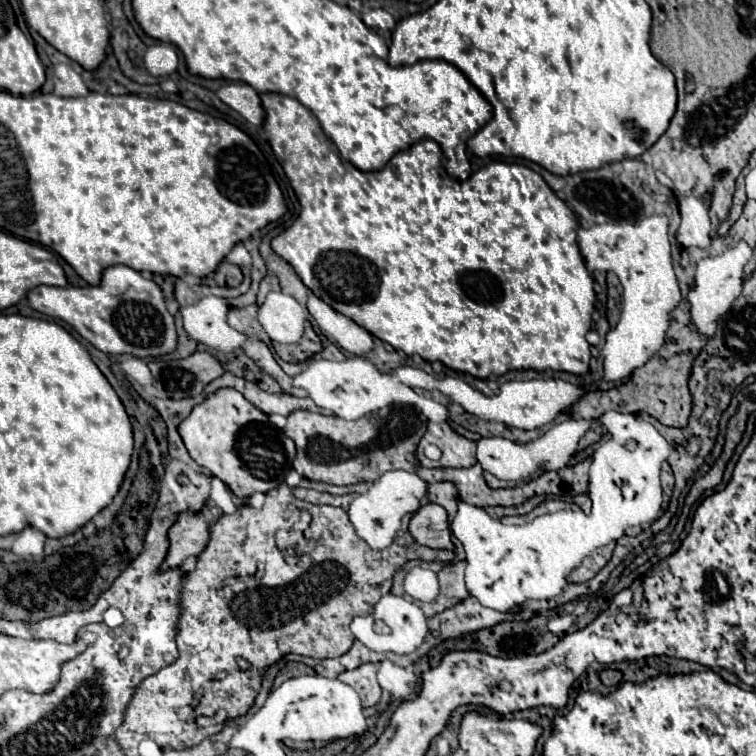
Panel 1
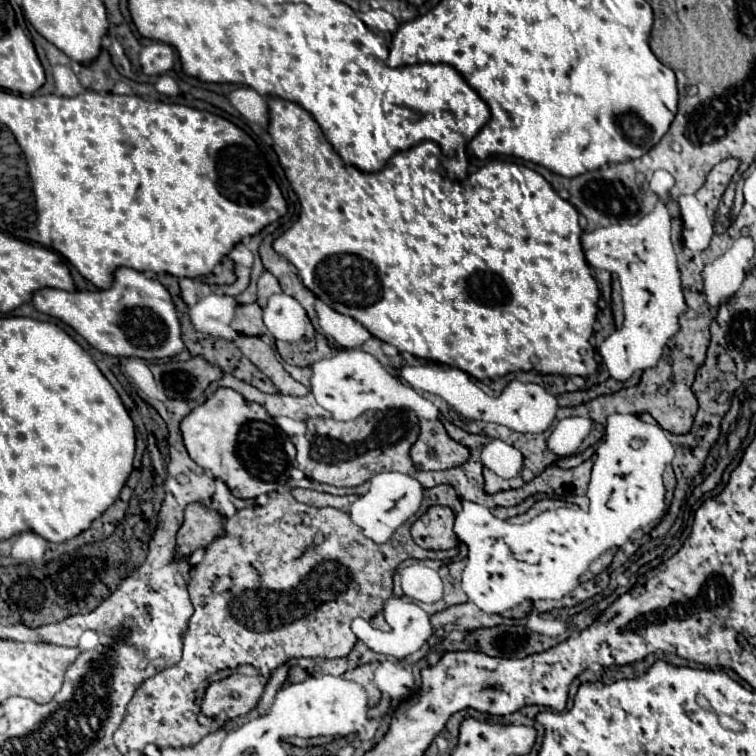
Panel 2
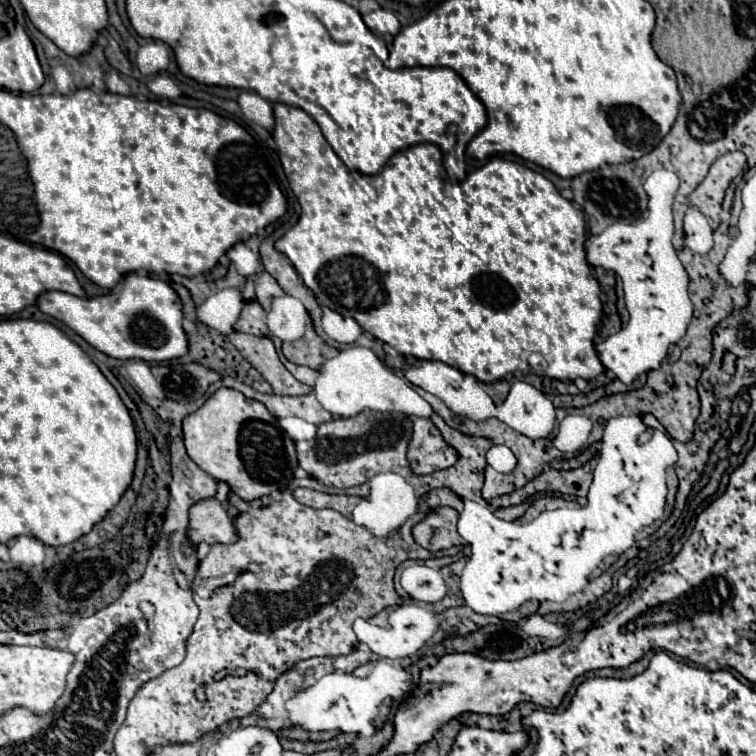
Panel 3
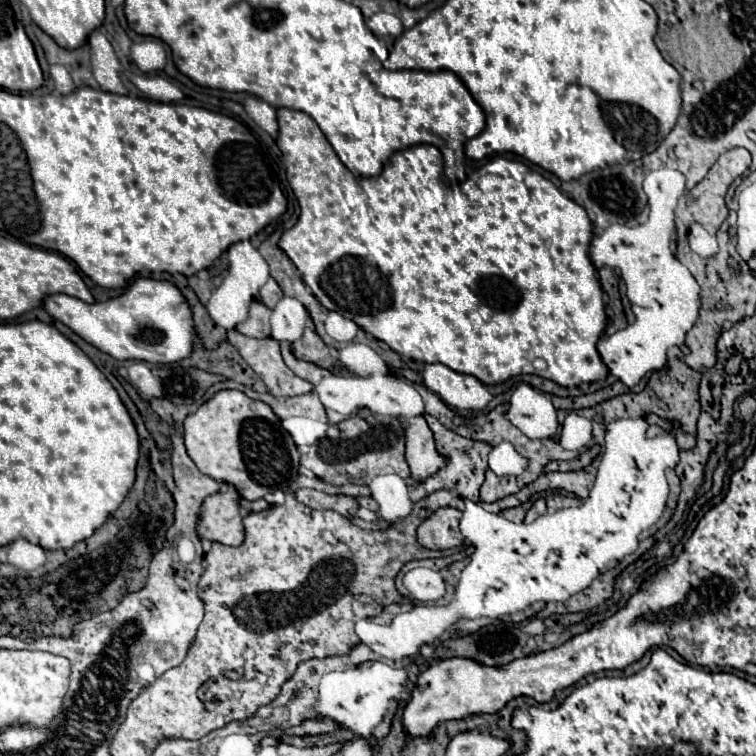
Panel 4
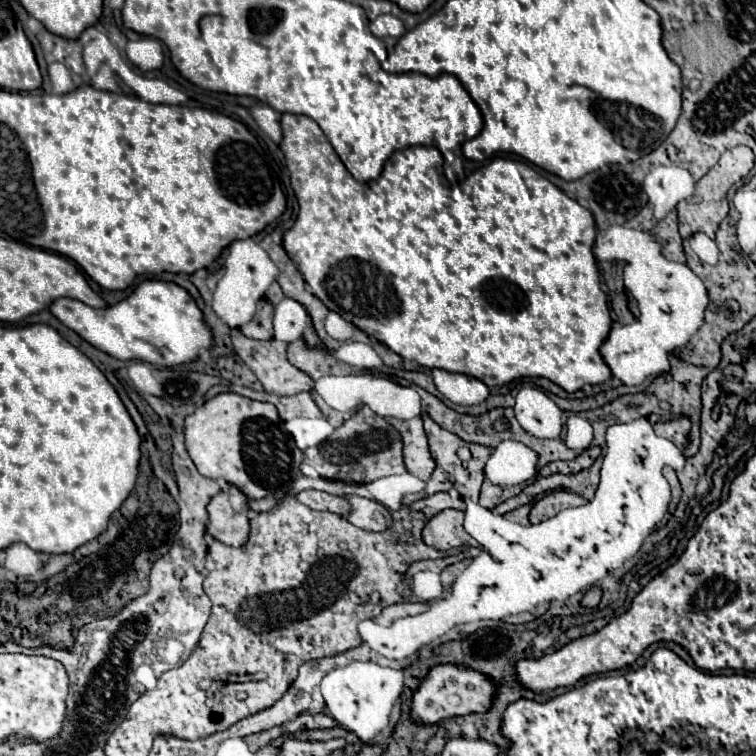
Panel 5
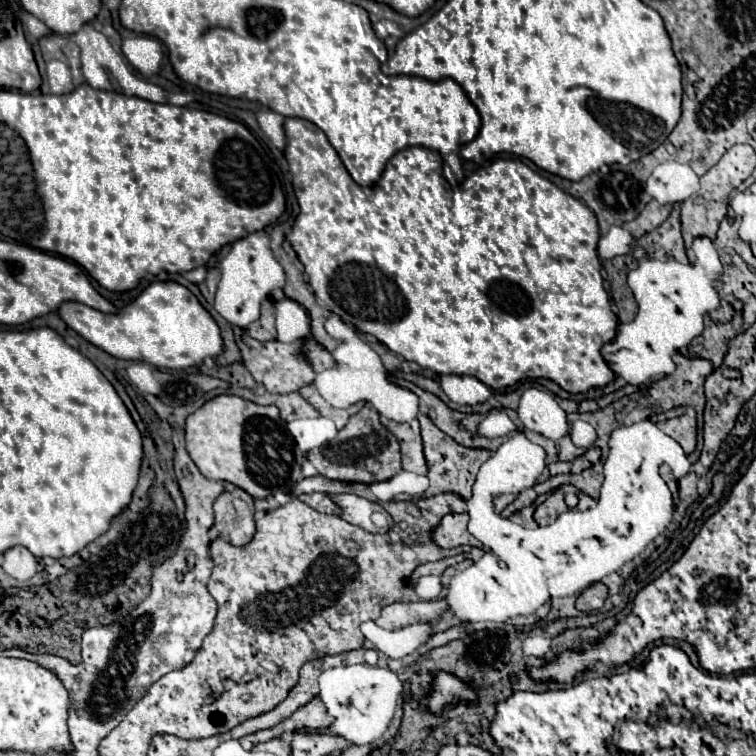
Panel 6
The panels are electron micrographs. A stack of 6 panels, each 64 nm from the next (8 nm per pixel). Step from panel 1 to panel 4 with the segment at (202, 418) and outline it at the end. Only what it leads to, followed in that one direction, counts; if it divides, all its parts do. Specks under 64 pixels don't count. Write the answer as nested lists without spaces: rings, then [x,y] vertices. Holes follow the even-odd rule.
[[[220,390],[208,402],[204,402],[194,414],[190,414],[184,420],[184,440],[188,456],[194,460],[194,464],[202,474],[236,486],[238,494],[246,500],[264,498],[274,490],[286,492],[292,484],[292,464],[294,464],[294,478],[298,478],[300,452],[292,436],[282,428],[280,418],[272,412],[268,404],[252,400],[240,390]]]

